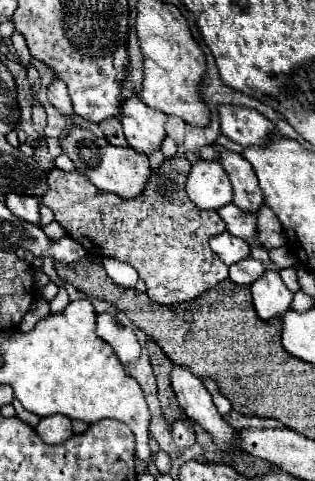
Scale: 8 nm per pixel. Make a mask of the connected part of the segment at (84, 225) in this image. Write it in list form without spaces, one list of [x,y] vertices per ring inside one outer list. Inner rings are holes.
[[[182,151],[172,159],[164,159],[158,171],[150,173],[146,191],[138,199],[118,199],[106,191],[98,191],[78,171],[64,173],[52,169],[48,173],[48,193],[44,203],[52,209],[54,219],[64,231],[82,243],[88,255],[112,257],[132,265],[146,283],[146,293],[154,303],[184,303],[218,281],[226,279],[226,265],[210,251],[210,237],[226,231],[216,211],[198,209],[186,195],[186,175],[190,161]]]

